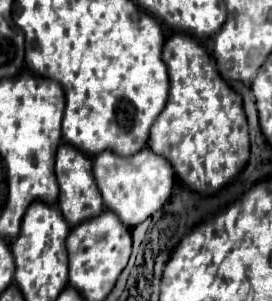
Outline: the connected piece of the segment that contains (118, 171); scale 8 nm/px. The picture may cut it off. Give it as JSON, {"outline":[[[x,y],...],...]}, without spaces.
{"outline":[[[150,148],[140,150],[136,156],[130,156],[128,160],[124,160],[122,156],[112,156],[112,152],[102,152],[92,162],[94,180],[102,194],[104,206],[110,212],[114,212],[128,228],[134,228],[152,214],[156,214],[172,194],[176,180],[172,166],[162,156],[156,156]]]}

